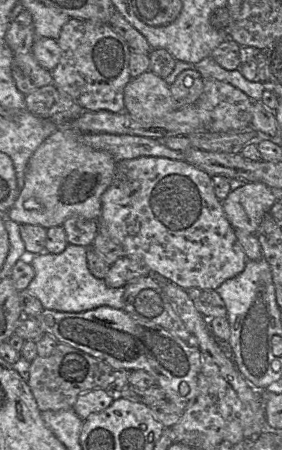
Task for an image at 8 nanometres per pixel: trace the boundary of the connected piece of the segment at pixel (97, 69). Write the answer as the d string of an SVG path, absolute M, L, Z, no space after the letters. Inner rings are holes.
M71 18L62 27L57 42L61 57L51 71L52 84L85 111L124 111L124 87L132 79L129 73L131 51L124 38L107 23Z

